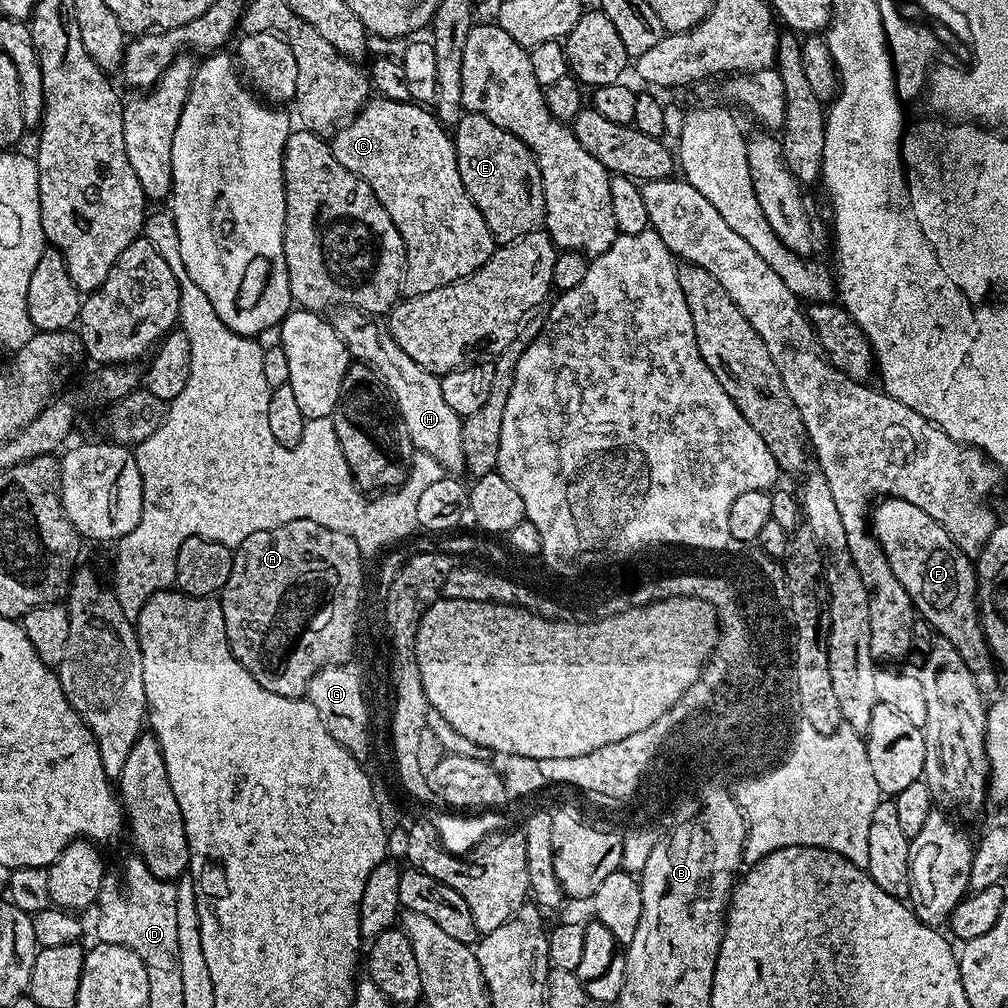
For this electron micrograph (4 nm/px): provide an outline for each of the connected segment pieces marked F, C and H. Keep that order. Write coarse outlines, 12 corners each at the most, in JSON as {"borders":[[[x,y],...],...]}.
{"borders":[[[881,499],[870,527],[921,619],[981,691],[1000,684],[967,551],[926,510]],[[369,99],[331,137],[398,234],[405,297],[496,251],[427,107]],[[347,306],[330,323],[382,377],[417,452],[464,466],[464,420],[440,377],[383,323]]]}

